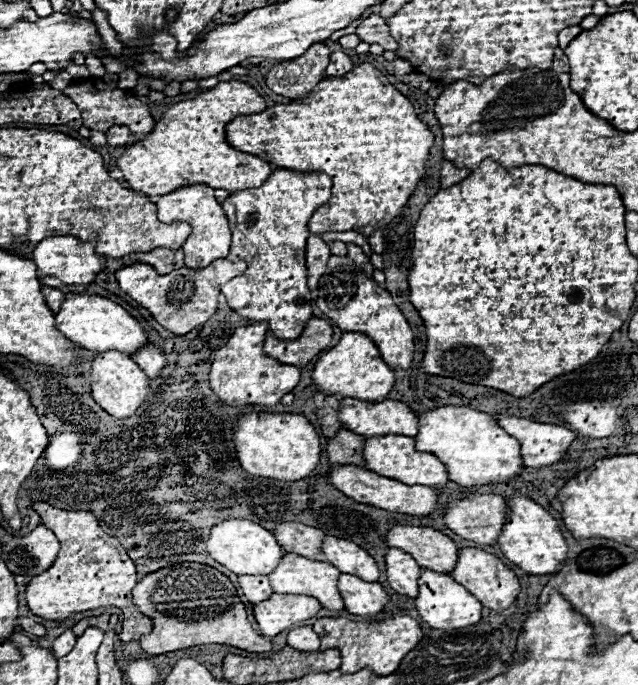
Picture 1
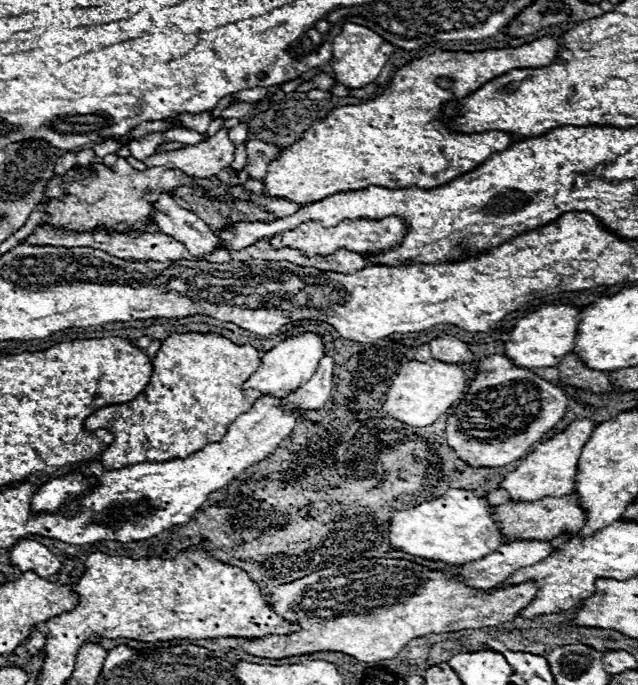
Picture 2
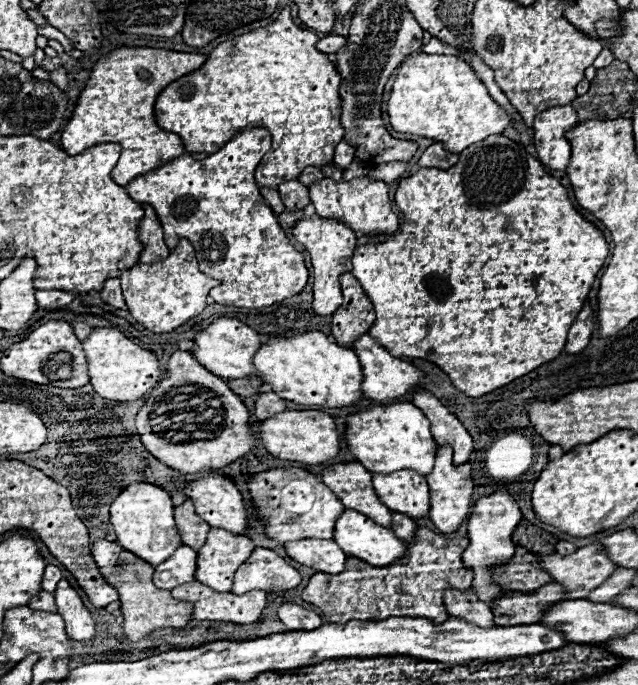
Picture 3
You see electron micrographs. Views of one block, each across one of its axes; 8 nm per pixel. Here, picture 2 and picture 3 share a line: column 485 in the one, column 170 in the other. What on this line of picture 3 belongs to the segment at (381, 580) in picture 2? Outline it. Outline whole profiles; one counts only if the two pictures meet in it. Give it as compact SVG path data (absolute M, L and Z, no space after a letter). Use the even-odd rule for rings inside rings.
M98 540L92 544L92 556L106 578L106 582L118 590L120 604L122 604L122 616L124 616L124 634L128 640L136 642L148 636L150 632L158 628L186 628L186 624L192 620L192 604L180 602L172 598L168 590L160 590L152 582L154 566L146 564L142 558L134 556L132 552L126 552L120 544Z

